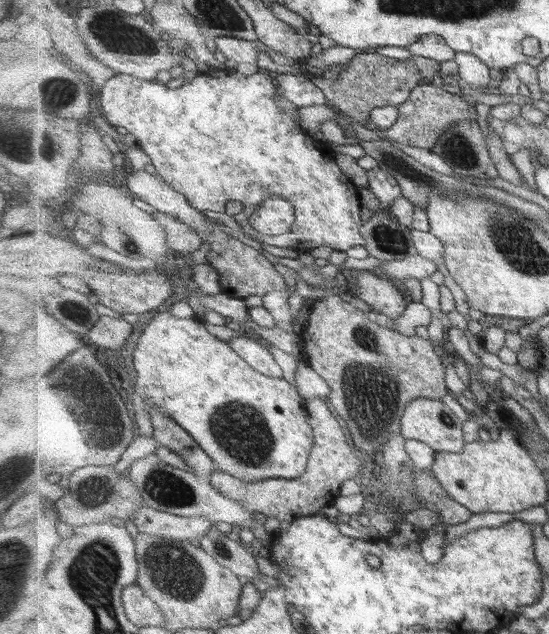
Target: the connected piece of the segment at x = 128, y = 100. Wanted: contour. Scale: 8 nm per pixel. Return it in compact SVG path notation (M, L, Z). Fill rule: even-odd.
M225 66L222 69L210 68L209 71L203 73L199 71L196 72L186 72L183 77L185 77L183 84L177 88L169 88L166 84L155 81L145 81L133 75L127 74L117 74L113 79L108 79L107 82L98 90L97 92L97 108L103 113L107 122L113 127L125 128L129 133L131 133L136 138L137 146L147 154L158 174L171 186L176 188L178 192L181 192L189 200L195 208L201 211L215 211L219 213L225 213L225 207L229 201L241 201L243 203L242 211L235 214L233 218L247 233L250 238L267 245L273 245L275 247L286 247L295 250L298 253L309 252L311 249L317 249L317 247L329 246L334 250L339 251L349 251L351 247L357 247L357 245L366 245L364 236L361 233L361 226L364 222L361 220L361 201L359 201L359 189L357 185L353 184L349 177L345 176L345 173L341 173L339 165L335 163L335 152L333 148L329 148L329 145L321 142L320 140L315 140L310 137L297 123L291 115L283 112L283 109L277 105L277 93L281 94L278 85L275 85L275 81L271 79L271 75L256 72L249 76L241 75L231 69L231 66ZM271 195L283 195L285 199L289 199L291 203L295 206L295 223L289 233L285 235L265 235L260 231L257 231L255 227L251 224L251 217L259 207L259 203L263 205L265 199L269 199Z

